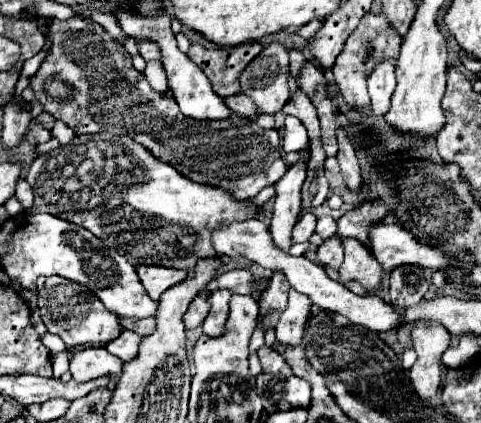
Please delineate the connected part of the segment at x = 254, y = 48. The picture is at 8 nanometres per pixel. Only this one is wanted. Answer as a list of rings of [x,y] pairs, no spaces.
[[[246,42],[236,48],[232,48],[232,54],[228,54],[226,48],[204,48],[202,44],[190,44],[188,58],[196,62],[202,72],[208,76],[214,92],[224,98],[230,94],[240,92],[238,74],[246,64],[258,56],[262,46],[258,42]]]

